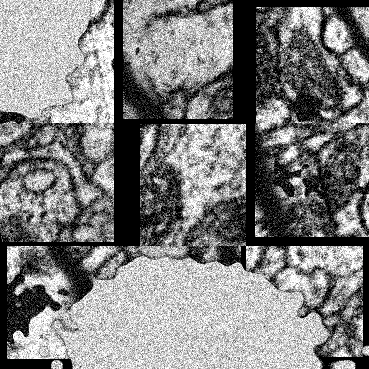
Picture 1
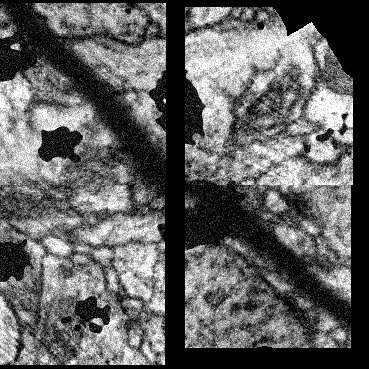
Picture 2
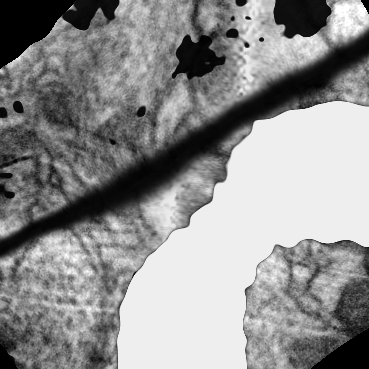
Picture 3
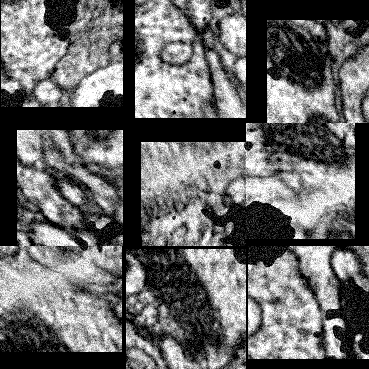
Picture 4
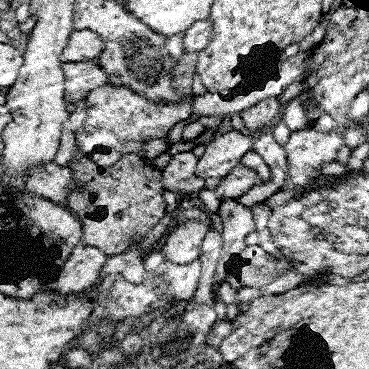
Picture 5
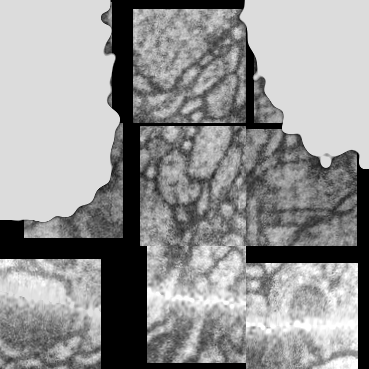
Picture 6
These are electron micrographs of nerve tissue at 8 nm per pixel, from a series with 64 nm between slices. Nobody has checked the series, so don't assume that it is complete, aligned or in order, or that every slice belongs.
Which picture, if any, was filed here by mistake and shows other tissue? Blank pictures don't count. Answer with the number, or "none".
4

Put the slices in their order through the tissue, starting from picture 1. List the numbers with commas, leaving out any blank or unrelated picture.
1, 3, 2, 5, 6

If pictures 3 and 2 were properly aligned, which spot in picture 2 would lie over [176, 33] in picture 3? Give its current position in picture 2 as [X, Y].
[5, 97]

